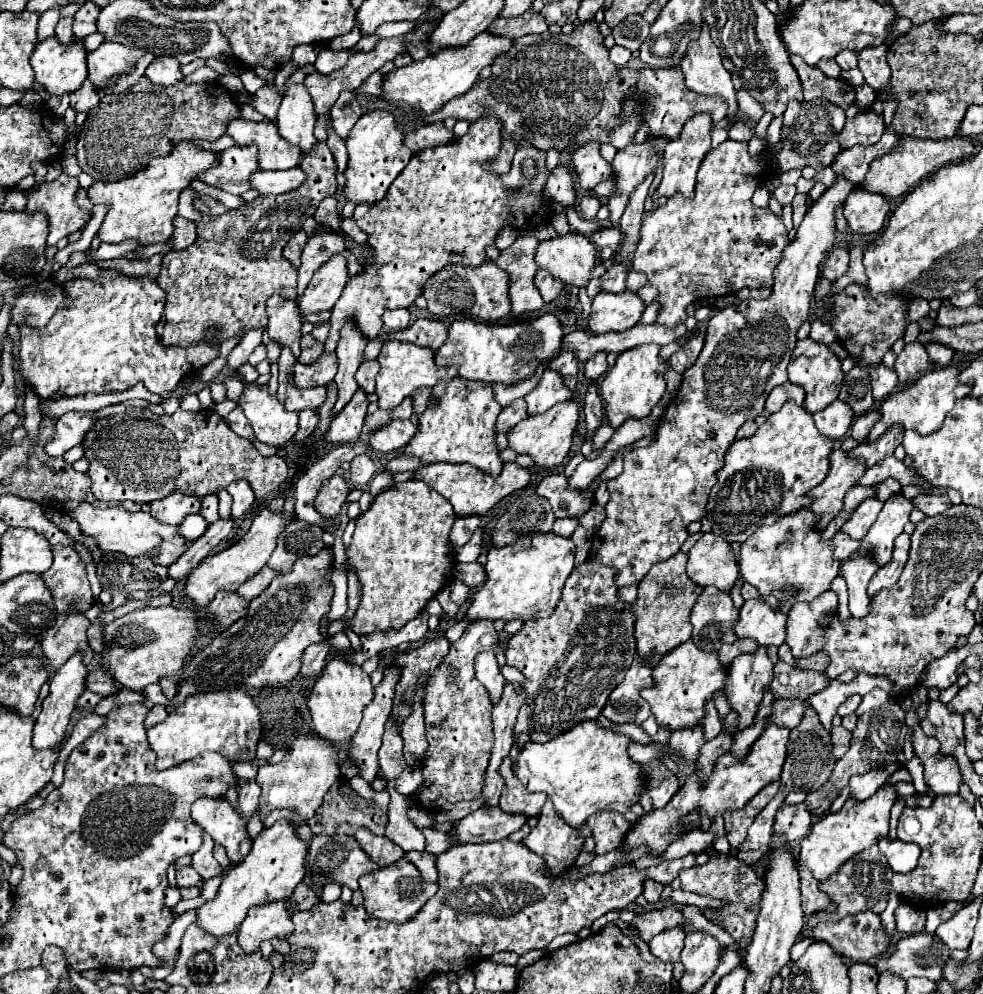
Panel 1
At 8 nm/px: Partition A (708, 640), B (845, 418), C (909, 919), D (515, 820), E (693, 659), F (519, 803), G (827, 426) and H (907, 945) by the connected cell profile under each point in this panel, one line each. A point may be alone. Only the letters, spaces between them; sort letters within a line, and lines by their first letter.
A
B G
C
D
E
F
H

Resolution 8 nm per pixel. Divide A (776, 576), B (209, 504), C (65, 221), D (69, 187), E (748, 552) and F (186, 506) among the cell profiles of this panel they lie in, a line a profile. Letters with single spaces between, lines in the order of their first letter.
A E
B
C D
F

